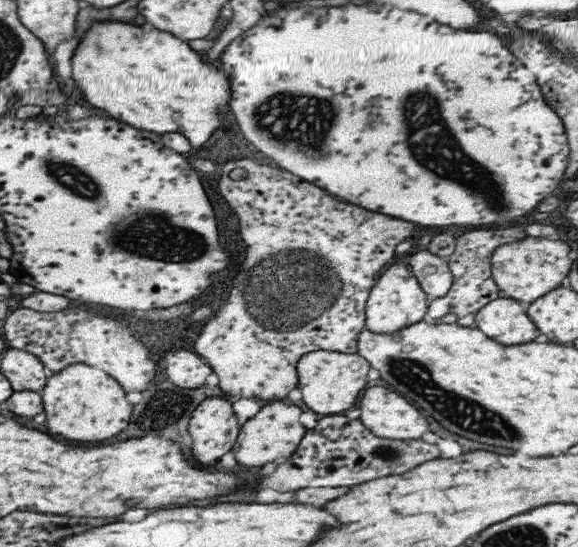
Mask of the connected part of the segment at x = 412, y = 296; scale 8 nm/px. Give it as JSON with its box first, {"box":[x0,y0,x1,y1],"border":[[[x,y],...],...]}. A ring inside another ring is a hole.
{"box":[364,262,428,334],"border":[[[396,262],[383,270],[369,290],[364,307],[364,329],[373,333],[391,334],[408,325],[416,324],[426,313],[428,301],[426,293],[423,293],[409,267]]]}

